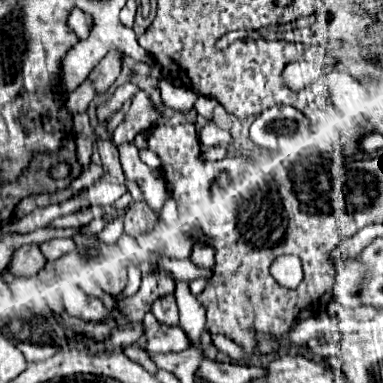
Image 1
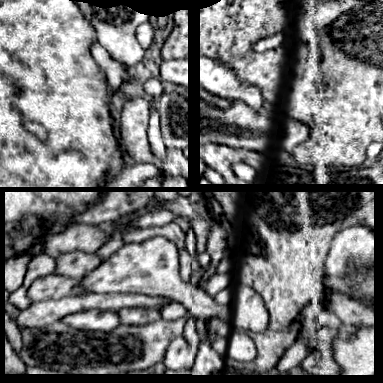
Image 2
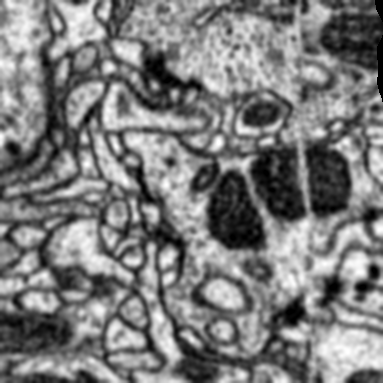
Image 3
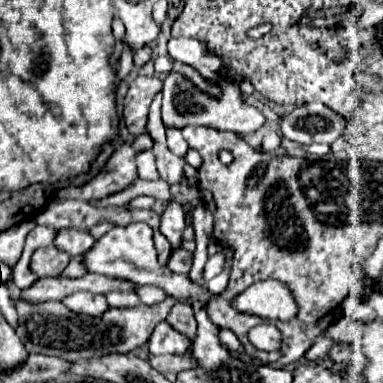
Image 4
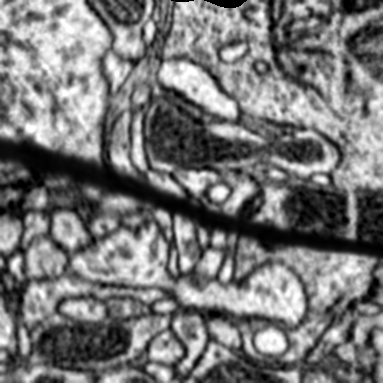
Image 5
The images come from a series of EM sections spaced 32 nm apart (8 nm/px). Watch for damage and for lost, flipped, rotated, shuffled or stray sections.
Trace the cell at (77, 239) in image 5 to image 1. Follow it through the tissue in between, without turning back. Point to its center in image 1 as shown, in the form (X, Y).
(53, 249)

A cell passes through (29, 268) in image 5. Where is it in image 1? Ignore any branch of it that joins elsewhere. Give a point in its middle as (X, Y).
(28, 260)

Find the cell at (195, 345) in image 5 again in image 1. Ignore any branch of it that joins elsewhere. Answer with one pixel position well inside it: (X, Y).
(165, 309)

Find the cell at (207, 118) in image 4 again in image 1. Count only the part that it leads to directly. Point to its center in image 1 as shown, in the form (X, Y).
(141, 116)

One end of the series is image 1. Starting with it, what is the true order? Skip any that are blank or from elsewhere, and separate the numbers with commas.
1, 3, 4, 2, 5

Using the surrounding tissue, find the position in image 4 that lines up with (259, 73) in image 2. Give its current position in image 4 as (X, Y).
(249, 59)

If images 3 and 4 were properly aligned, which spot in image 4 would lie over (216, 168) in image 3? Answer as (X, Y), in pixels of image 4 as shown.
(264, 166)

